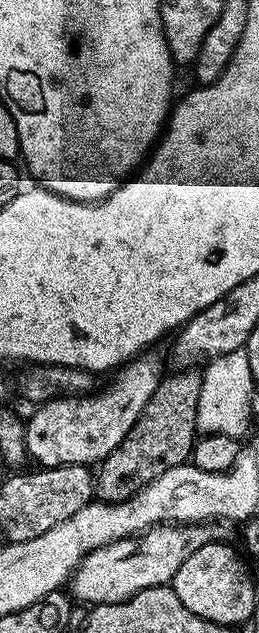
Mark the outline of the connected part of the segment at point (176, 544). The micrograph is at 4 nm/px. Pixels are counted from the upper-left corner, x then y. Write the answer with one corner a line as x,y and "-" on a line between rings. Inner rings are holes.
224,522
159,524
157,528
150,528
138,536
112,542
110,546
91,552
76,568
70,581
71,595
91,606
129,600
134,594
159,584
171,585
182,562
207,543
223,541
228,536
228,528
229,525

